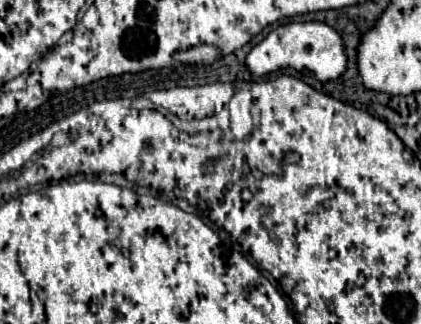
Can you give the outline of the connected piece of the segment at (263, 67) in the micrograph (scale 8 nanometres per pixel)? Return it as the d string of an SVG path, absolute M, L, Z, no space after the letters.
M290 22L278 26L254 46L246 58L246 66L256 76L264 76L280 68L294 68L298 72L308 72L320 82L326 82L336 80L346 70L346 48L342 36L324 22Z

